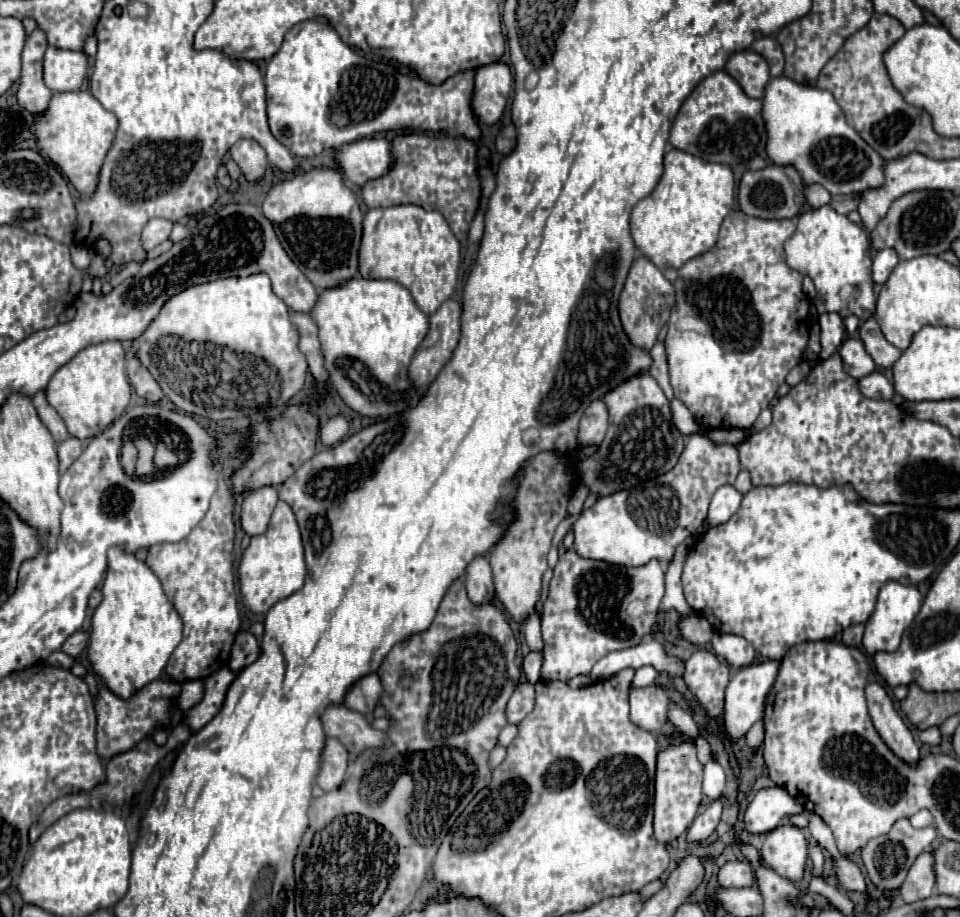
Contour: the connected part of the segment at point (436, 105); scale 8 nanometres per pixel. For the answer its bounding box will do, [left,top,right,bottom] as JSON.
[264,19,482,157]

